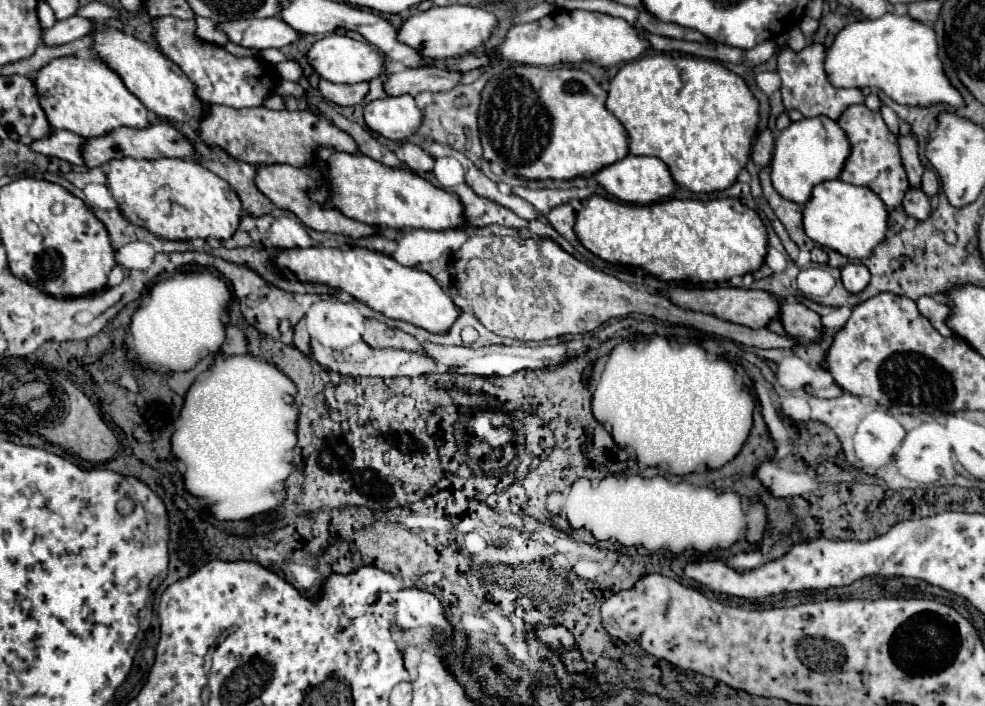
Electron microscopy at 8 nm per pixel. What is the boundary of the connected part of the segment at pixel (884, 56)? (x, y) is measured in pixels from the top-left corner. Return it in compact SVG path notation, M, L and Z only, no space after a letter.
M885 14L877 20L857 20L845 26L827 50L825 72L835 88L877 88L897 104L931 106L943 102L963 106L961 94L943 74L933 28L909 16Z

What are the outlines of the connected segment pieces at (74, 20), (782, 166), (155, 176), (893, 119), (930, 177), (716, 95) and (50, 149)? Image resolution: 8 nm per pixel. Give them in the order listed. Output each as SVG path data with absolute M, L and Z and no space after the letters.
M71 16L67 20L55 22L53 28L43 30L43 42L45 46L59 46L67 44L71 40L77 40L97 28L97 20L93 18L83 18L83 16Z
M827 116L803 118L791 122L775 138L775 150L771 156L771 182L773 188L787 200L805 204L811 198L815 184L833 180L843 170L843 160L847 160L847 136L839 124Z
M111 160L107 188L131 224L139 224L167 240L229 240L239 228L243 216L243 208L239 204L239 196L235 196L235 190L223 178L193 160Z
M883 106L883 108L881 108L881 116L883 116L887 128L889 128L893 134L897 134L897 132L899 132L899 118L897 118L897 114L895 114L891 108Z
M925 170L921 190L923 190L927 196L937 194L937 190L939 190L939 180L937 180L937 176L935 176L935 172L933 172L933 170Z
M647 54L627 62L611 80L605 106L625 126L631 154L661 158L675 184L697 194L719 192L733 186L739 170L743 170L749 160L759 120L759 102L741 76L713 60L691 56Z
M53 130L47 140L37 140L35 144L31 144L31 148L39 154L55 156L59 160L67 160L69 164L83 166L81 148L85 148L85 140L81 136L75 136L73 132Z

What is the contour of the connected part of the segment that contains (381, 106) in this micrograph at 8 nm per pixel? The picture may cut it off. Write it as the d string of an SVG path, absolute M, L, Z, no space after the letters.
M387 96L365 104L365 124L389 138L407 140L421 126L421 110L417 108L413 96Z

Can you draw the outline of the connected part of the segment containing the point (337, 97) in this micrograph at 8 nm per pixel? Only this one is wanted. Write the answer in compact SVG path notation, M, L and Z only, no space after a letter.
M321 78L319 92L325 100L335 102L337 106L353 106L361 104L361 100L369 92L369 82L357 82L357 84L335 84Z

